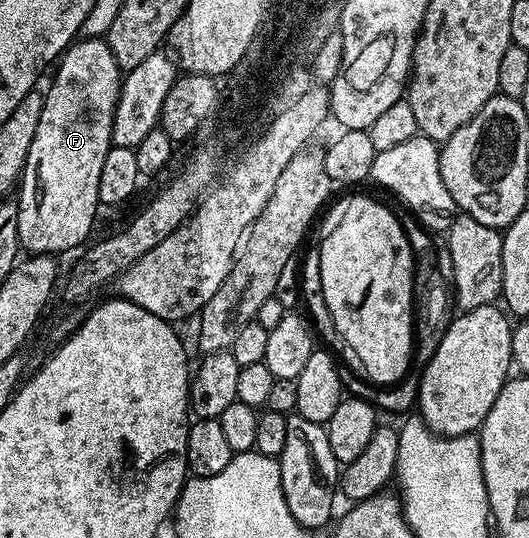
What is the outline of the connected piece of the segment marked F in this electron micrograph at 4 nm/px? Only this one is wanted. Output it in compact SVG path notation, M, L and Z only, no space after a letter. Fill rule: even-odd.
M97 37L75 40L62 54L57 65L58 70L52 73L52 87L42 98L36 139L32 139L32 147L28 147L28 159L22 168L22 180L16 190L18 244L30 255L59 255L65 249L77 250L87 244L86 236L94 225L94 216L100 210L100 167L104 165L104 155L108 155L112 148L112 123L124 76L108 43Z

